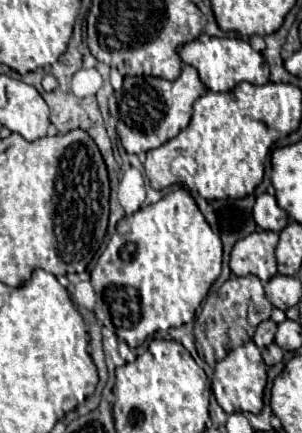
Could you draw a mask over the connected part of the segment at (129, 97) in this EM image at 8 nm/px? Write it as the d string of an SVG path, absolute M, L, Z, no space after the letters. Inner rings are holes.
M183 66L177 80L169 82L155 76L125 76L123 100L121 100L121 120L117 123L117 133L127 154L141 154L151 148L159 148L167 140L175 138L191 120L193 102L205 92L205 86L193 66Z

